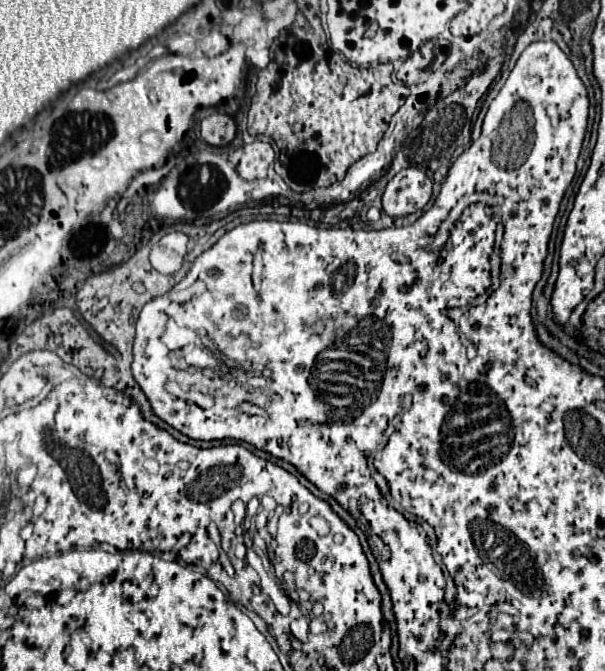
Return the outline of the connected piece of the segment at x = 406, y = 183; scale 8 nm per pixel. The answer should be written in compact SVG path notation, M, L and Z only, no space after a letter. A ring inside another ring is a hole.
M420 168L400 170L382 194L382 208L388 216L408 216L426 206L432 196L432 180Z

